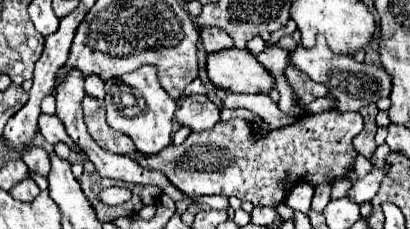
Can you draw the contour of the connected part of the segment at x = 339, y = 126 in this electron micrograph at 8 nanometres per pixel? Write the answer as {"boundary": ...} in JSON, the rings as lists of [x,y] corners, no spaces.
{"boundary":[[[325,110],[321,114],[303,114],[297,122],[289,126],[281,126],[269,130],[265,136],[257,138],[253,128],[247,120],[227,120],[217,122],[213,128],[205,132],[191,132],[181,146],[171,144],[169,148],[161,150],[155,156],[141,156],[139,162],[145,168],[157,168],[165,172],[165,176],[189,196],[205,196],[205,194],[223,194],[223,196],[237,196],[239,200],[249,200],[255,206],[281,206],[287,200],[289,184],[307,182],[313,188],[321,184],[333,186],[343,176],[353,172],[353,164],[357,152],[353,150],[351,140],[363,130],[363,116],[359,112],[339,112],[339,110]]]}

